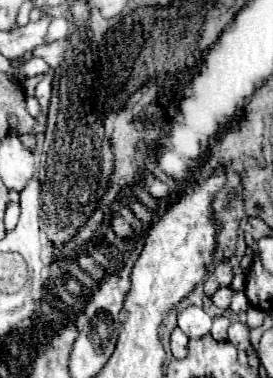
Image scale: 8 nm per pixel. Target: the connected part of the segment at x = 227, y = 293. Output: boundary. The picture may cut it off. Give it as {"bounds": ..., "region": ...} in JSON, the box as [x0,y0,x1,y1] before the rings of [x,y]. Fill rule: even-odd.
{"bounds":[212,288,232,308],"region":[[[220,288],[216,290],[216,294],[212,294],[212,302],[218,306],[218,308],[228,308],[230,306],[230,298],[232,298],[232,290],[230,288]]]}

